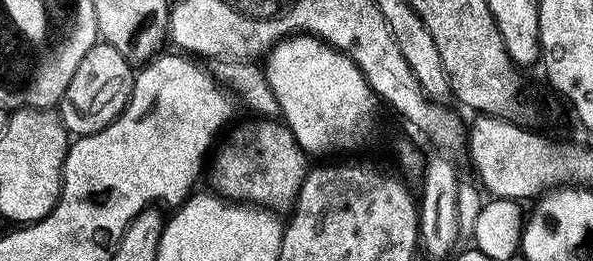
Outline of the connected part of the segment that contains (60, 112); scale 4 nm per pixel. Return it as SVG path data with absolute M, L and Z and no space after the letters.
M97 43L91 48L89 55L81 59L77 71L73 71L73 79L69 79L69 87L57 106L57 116L62 121L63 128L75 137L87 137L101 131L122 113L131 97L134 82L133 65L125 56L116 47Z

